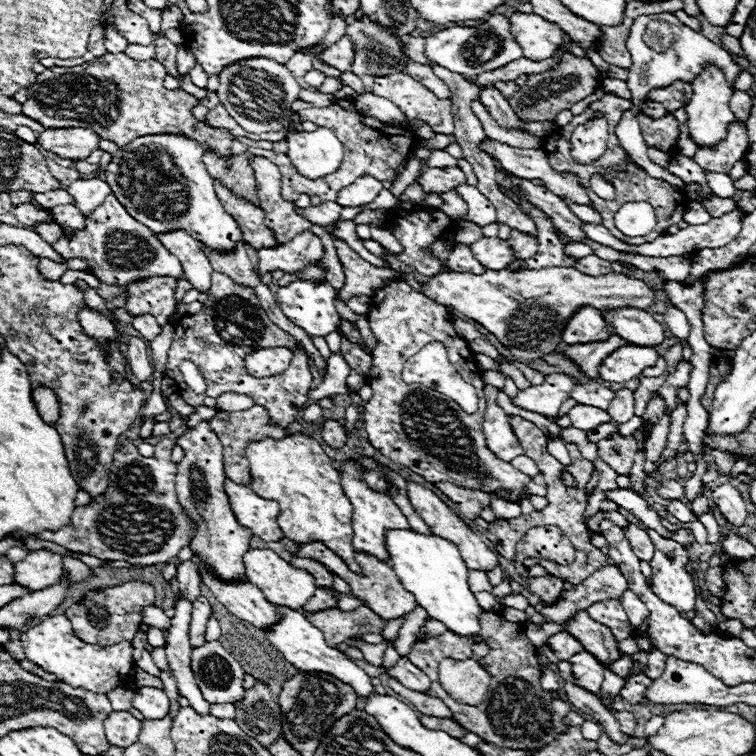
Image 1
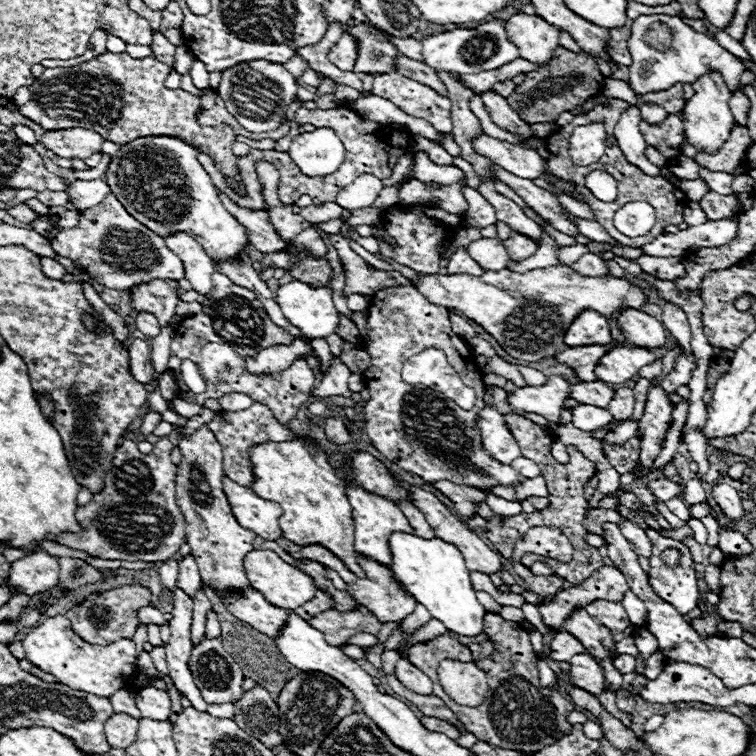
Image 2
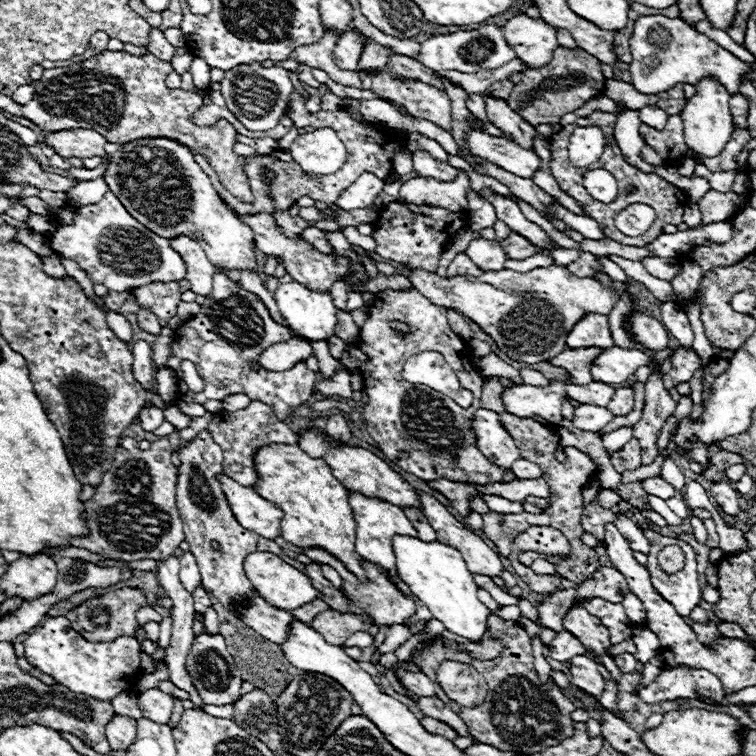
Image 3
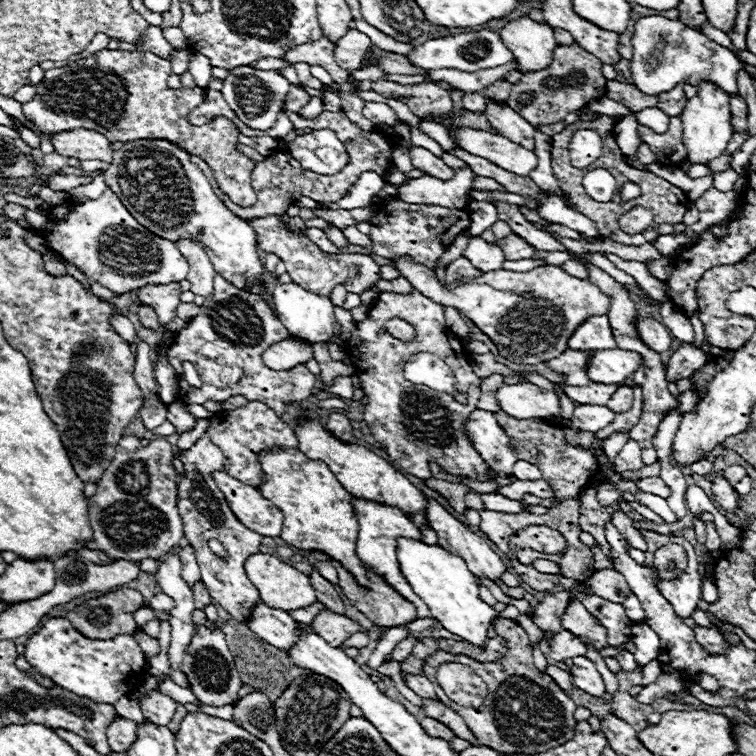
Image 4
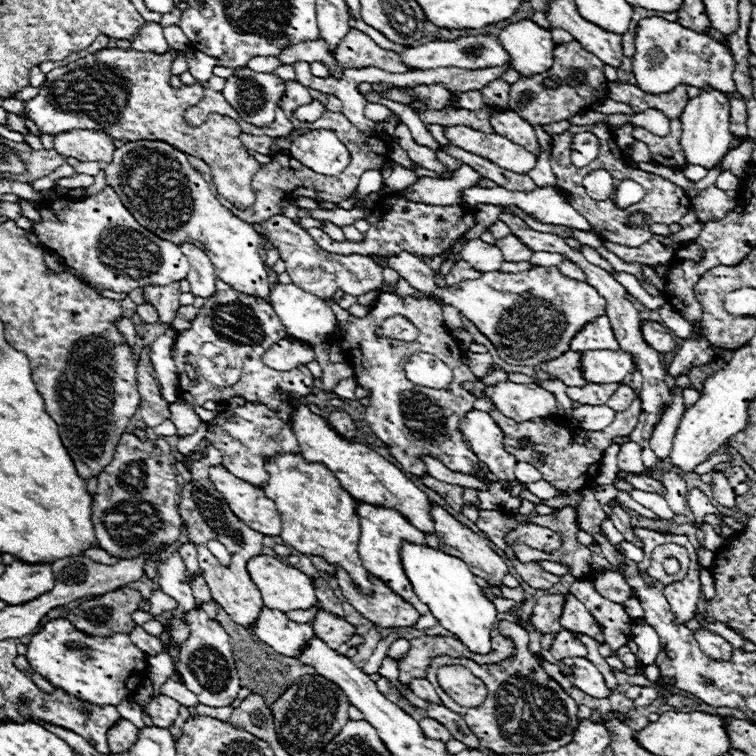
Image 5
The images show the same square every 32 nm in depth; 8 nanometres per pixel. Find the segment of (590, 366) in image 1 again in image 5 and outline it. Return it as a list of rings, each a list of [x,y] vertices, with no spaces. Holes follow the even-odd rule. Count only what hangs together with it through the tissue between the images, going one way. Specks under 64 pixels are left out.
[[[568,350],[562,356],[544,362],[542,370],[554,376],[556,380],[562,380],[566,386],[584,386],[586,384],[580,372],[580,354],[574,350]]]

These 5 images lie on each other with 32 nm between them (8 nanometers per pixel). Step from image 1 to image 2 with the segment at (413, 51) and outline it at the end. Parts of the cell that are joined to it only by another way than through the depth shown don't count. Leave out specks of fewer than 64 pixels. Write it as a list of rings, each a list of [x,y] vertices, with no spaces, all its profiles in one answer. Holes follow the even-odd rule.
[[[382,36],[384,40],[390,40],[400,54],[412,58],[412,60],[422,60],[422,42],[420,40],[414,40],[414,38],[394,38],[394,36]]]

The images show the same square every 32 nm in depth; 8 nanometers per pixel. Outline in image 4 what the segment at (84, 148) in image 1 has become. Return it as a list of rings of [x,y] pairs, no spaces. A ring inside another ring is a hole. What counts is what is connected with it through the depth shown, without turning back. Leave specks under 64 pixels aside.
[[[78,128],[68,132],[58,132],[58,134],[52,134],[52,144],[54,144],[54,150],[66,158],[112,162],[110,140],[96,130]]]

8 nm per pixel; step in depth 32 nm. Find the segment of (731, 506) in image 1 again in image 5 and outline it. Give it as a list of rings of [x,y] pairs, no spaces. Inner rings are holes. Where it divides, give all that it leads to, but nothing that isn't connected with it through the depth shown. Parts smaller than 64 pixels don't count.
[[[712,472],[710,478],[712,478],[710,488],[712,488],[714,500],[718,500],[724,506],[736,506],[736,494],[734,494],[732,486],[728,484],[724,472]]]

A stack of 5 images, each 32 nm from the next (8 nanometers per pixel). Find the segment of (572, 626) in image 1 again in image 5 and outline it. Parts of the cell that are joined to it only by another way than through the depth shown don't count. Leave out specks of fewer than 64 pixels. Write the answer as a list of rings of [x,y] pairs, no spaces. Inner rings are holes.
[[[566,594],[566,602],[562,608],[562,616],[560,616],[560,624],[568,630],[574,632],[582,632],[592,636],[596,642],[604,642],[604,634],[602,628],[596,624],[596,620],[590,616],[590,612],[584,608],[584,604],[580,604],[580,600],[576,600],[572,594]]]

